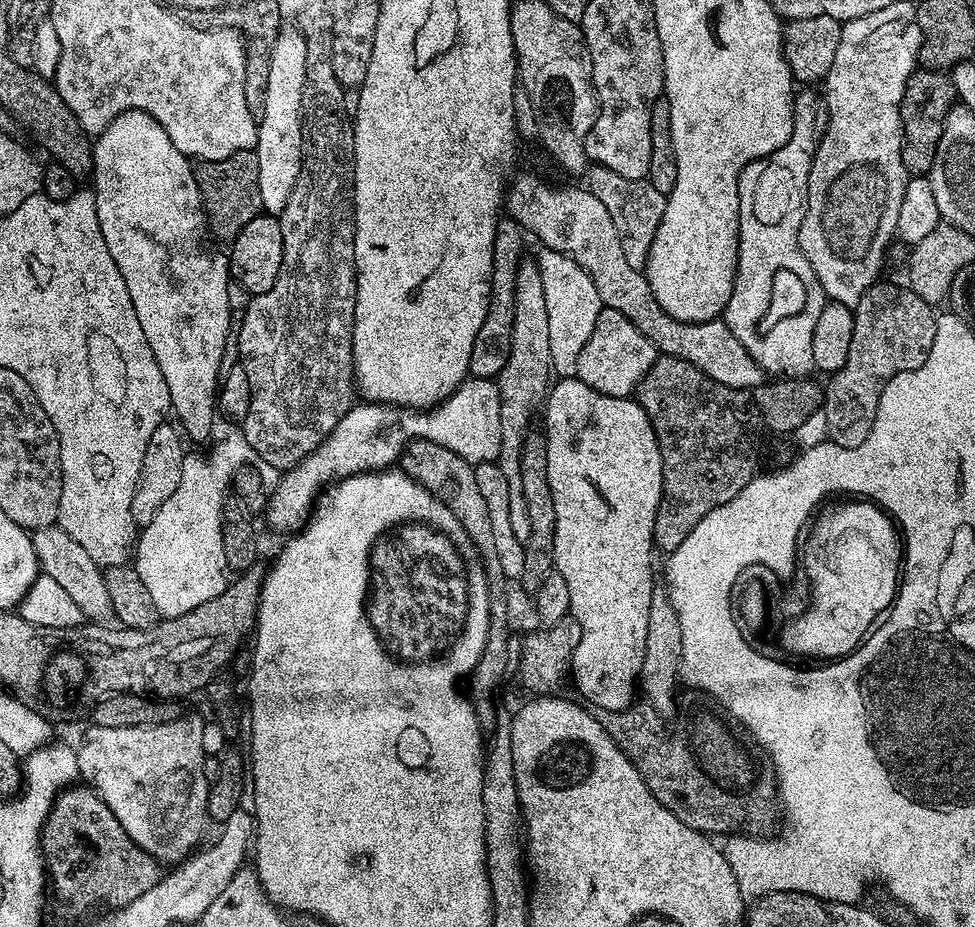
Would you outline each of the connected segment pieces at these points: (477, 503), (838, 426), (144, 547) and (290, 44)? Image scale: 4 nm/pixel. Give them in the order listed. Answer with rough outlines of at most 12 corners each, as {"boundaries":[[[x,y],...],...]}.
{"boundaries":[[[412,440],[402,471],[442,501],[472,537],[492,595],[488,645],[470,677],[481,729],[508,668],[510,614],[475,467],[438,442]],[[877,282],[855,304],[846,366],[827,377],[828,440],[874,426],[890,378],[922,367],[937,313]],[[243,431],[185,455],[134,567],[161,617],[230,583],[222,518]],[[285,27],[256,129],[262,209],[280,217],[304,157],[306,42]]]}

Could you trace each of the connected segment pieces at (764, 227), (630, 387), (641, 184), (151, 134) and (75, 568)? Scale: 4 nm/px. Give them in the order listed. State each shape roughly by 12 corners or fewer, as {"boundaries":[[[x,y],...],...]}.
{"boundaries":[[[795,97],[786,146],[740,175],[722,313],[757,366],[813,371],[826,303],[798,242],[818,143]],[[601,307],[574,376],[635,393],[657,355],[626,314]],[[589,167],[606,206],[622,255],[643,269],[666,210],[647,178]],[[150,114],[95,137],[98,226],[189,441],[232,319],[193,161]],[[59,526],[31,537],[39,571],[89,621],[112,603],[101,565]]]}

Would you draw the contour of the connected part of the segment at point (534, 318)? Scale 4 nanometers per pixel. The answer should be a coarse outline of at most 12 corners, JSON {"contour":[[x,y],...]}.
{"contour":[[535,259],[518,266],[514,334],[502,366],[510,526],[530,538],[520,450],[553,375],[550,318]]}

